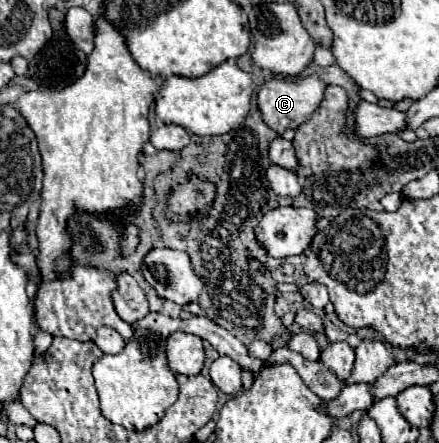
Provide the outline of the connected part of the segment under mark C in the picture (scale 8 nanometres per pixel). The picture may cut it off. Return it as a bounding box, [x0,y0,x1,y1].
[257,74,327,134]

